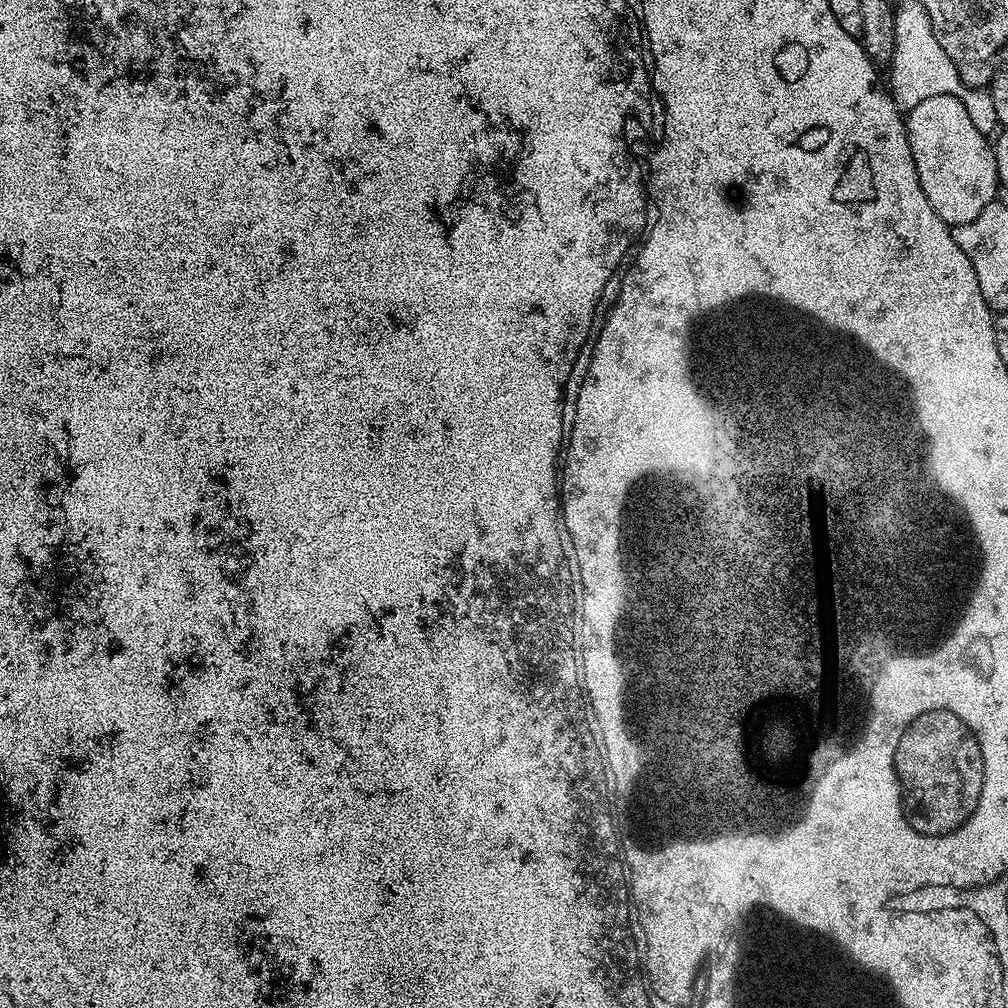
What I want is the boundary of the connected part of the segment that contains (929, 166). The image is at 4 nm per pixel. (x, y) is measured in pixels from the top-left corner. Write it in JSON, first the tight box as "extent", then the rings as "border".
{"extent":[906,94,1001,226],"border":[[[950,94],[918,102],[906,113],[906,123],[918,182],[922,182],[922,194],[934,206],[934,214],[950,226],[974,222],[997,199],[996,188],[1001,187],[989,137],[970,122],[966,106]]]}

